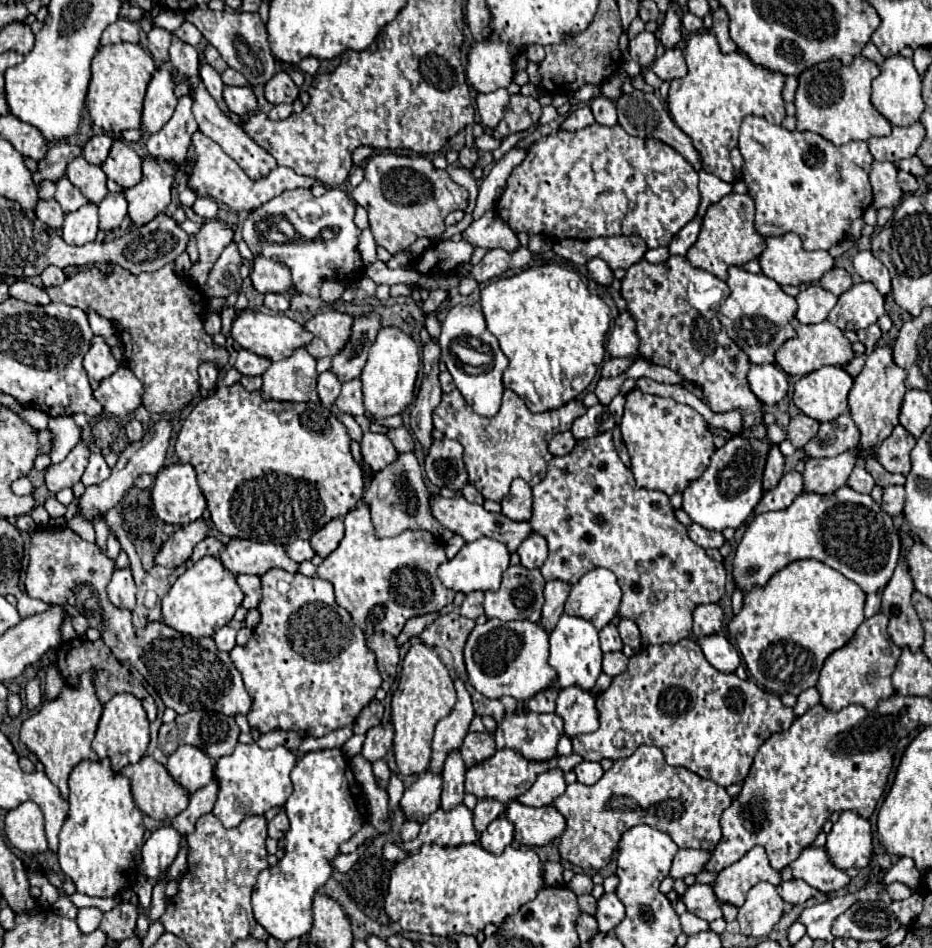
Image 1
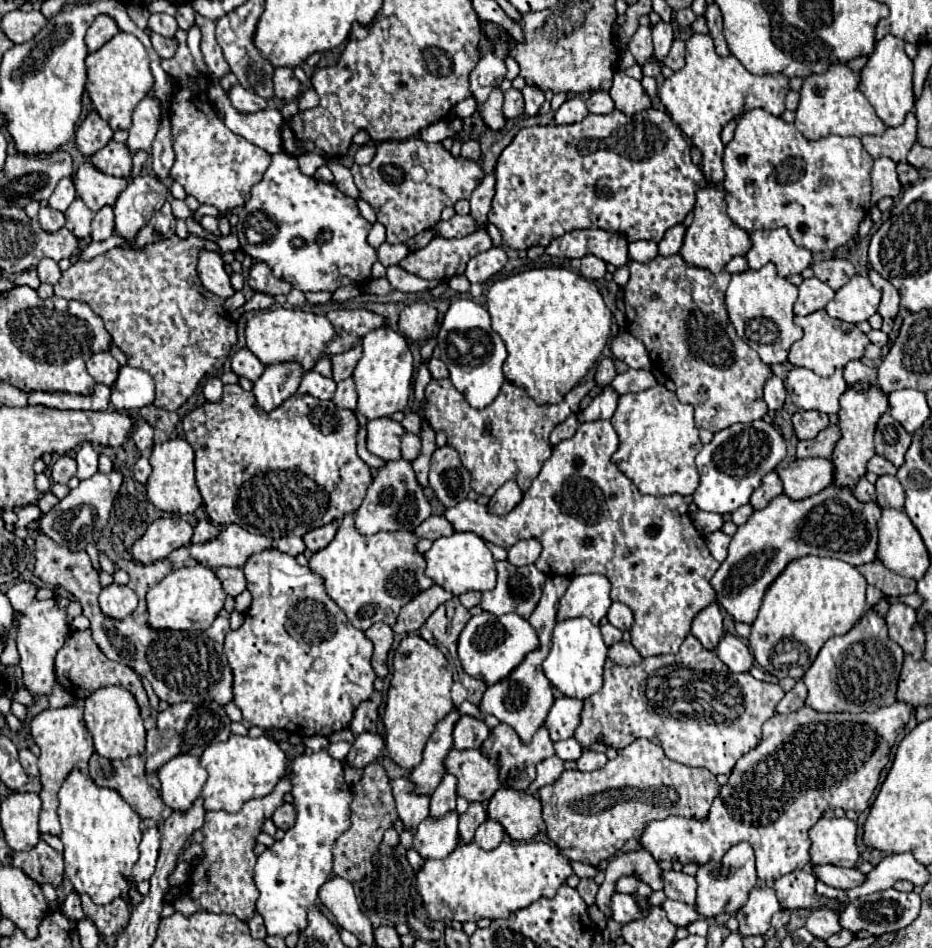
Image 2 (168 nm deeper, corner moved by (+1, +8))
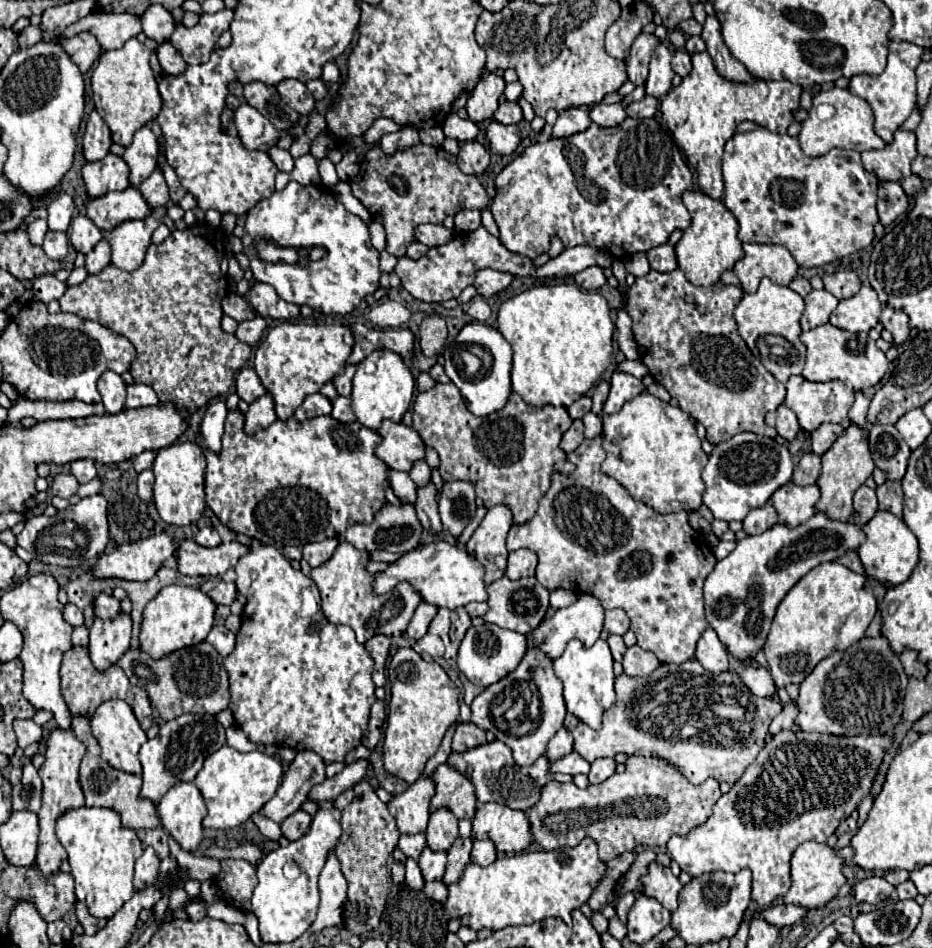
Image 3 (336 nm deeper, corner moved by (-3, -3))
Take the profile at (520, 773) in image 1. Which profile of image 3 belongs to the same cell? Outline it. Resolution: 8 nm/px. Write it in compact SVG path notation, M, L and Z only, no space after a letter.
M442 763L434 771L434 781L436 781L436 795L432 797L430 811L448 807L458 819L472 819L478 801L476 801L476 791L472 781L464 777L458 769L452 769L452 765Z

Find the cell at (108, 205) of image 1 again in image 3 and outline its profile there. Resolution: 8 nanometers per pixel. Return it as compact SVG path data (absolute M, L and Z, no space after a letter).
M104 237L86 255L86 269L88 269L88 273L100 273L110 263L110 255L112 255L112 249L108 245L108 239Z

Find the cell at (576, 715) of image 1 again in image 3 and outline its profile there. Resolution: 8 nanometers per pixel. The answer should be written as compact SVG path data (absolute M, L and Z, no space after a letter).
M562 727L562 729L556 731L556 735L552 737L552 741L548 741L546 755L550 757L550 761L556 761L556 759L560 759L562 755L572 753L572 745L574 745L574 741L572 741L572 731L566 729L566 727Z

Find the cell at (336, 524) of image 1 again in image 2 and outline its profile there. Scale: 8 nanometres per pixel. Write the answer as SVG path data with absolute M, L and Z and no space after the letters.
M332 520L330 524L326 524L326 526L322 526L322 528L314 528L314 530L310 530L308 534L304 534L302 540L304 540L306 548L308 548L310 552L318 552L318 550L326 548L326 546L334 540L334 534L336 534L338 526L340 526L340 520Z

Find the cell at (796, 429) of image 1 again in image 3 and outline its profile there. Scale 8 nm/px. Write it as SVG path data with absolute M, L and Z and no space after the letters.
M824 423L824 425L820 425L818 429L814 429L814 431L810 433L812 451L814 451L816 455L824 455L842 431L844 431L842 425L834 425L834 423Z

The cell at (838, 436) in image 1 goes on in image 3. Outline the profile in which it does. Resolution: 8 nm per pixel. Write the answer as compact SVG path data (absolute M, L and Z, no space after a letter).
M814 453L802 455L798 467L794 469L792 481L798 483L798 485L816 483L816 477L820 477L820 465L822 465L822 457L820 455L814 455Z

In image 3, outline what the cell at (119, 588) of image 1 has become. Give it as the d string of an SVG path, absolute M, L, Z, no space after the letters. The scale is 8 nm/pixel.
M120 611L112 621L94 619L90 629L90 659L96 669L108 669L130 647L132 617Z

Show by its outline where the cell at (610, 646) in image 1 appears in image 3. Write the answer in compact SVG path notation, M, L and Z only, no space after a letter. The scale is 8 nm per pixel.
M610 635L610 637L608 637L608 645L610 645L610 649L612 649L614 661L622 661L622 655L624 655L624 651L626 651L626 645L624 645L622 637L620 637L620 635Z

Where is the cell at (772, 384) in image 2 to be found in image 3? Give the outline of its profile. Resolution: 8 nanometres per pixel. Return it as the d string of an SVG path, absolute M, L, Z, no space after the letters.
M784 403L776 407L776 431L784 437L784 439L794 439L796 433L800 431L800 425L798 425L798 419L794 415L792 409L788 409Z

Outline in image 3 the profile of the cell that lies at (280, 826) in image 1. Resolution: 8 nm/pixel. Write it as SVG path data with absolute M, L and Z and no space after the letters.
M298 809L296 813L292 813L290 817L286 817L286 819L282 821L282 825L280 825L282 835L284 835L288 841L296 841L296 839L300 839L300 837L308 831L308 827L310 827L310 819L312 819L312 817L310 817L306 811Z

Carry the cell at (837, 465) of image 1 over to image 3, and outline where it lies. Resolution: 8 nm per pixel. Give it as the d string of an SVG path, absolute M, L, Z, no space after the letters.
M788 481L772 495L774 509L782 523L796 527L808 521L816 513L816 501L820 501L820 487L814 485L796 485Z

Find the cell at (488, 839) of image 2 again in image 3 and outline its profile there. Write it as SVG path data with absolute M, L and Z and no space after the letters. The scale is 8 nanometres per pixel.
M474 841L474 847L472 847L472 863L478 863L478 865L490 865L496 861L496 845L492 845L492 841Z

